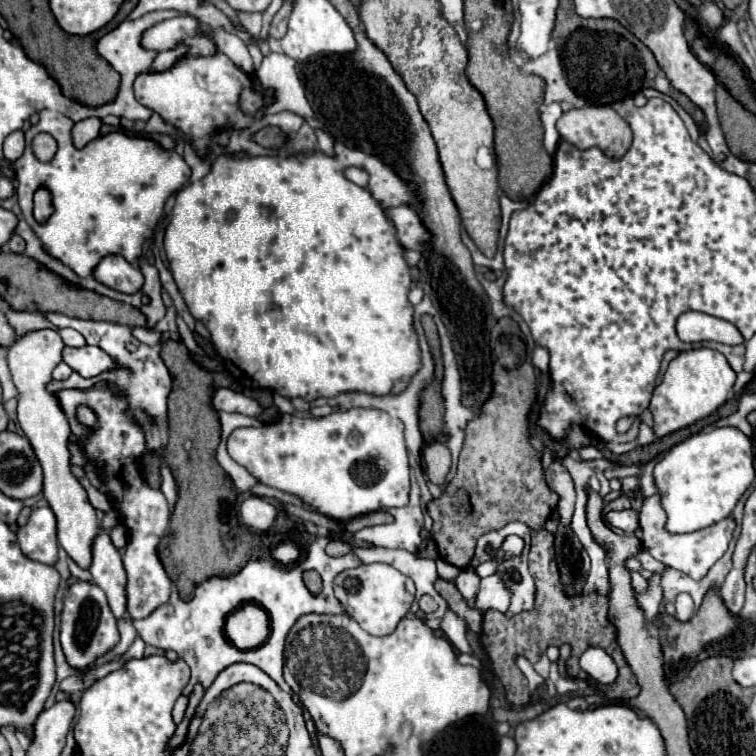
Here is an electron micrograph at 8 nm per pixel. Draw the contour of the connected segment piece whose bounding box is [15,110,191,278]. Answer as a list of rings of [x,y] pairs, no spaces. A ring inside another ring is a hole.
[[[43,110],[39,122],[25,132],[27,146],[15,162],[21,212],[43,248],[81,278],[89,276],[107,254],[121,254],[135,266],[143,242],[153,236],[163,216],[167,198],[189,182],[191,170],[177,152],[165,152],[151,140],[129,138],[123,132],[111,132],[77,150],[71,142],[71,128],[73,122],[61,112]],[[39,132],[51,134],[59,144],[49,162],[37,160],[31,150],[31,140]],[[39,188],[51,192],[53,204],[53,214],[43,224],[33,218],[33,194]]]

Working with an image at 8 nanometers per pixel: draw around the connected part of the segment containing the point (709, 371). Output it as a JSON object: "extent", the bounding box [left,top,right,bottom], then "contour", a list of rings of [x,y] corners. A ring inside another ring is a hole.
{"extent":[649,348,735,438],"contour":[[[699,348],[681,352],[675,360],[671,360],[661,386],[655,388],[649,410],[653,414],[653,432],[663,438],[675,430],[681,430],[711,412],[723,406],[727,400],[734,396],[735,372],[727,364],[727,358],[721,352]]]}

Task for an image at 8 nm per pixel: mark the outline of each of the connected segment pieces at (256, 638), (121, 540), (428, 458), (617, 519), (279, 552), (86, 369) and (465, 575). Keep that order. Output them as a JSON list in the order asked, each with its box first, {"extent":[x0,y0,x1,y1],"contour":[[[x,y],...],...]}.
[{"extent":[225,604,269,650],"contour":[[[245,604],[235,610],[225,624],[227,638],[241,650],[261,646],[269,636],[269,618],[257,604]]]},{"extent":[109,524,127,552],"contour":[[[117,524],[115,528],[111,528],[109,530],[109,538],[111,538],[111,542],[113,542],[113,546],[121,552],[123,548],[125,548],[125,544],[127,544],[127,536],[125,536],[125,526],[123,524]]]},{"extent":[421,440,451,484],"contour":[[[435,440],[435,442],[429,442],[423,446],[421,450],[421,456],[423,456],[423,462],[425,462],[425,472],[427,472],[427,478],[433,482],[433,484],[443,484],[449,468],[451,468],[451,454],[449,454],[449,448]]]},{"extent":[605,510,639,534],"contour":[[[621,510],[621,512],[605,512],[605,524],[611,528],[621,528],[625,534],[635,534],[639,528],[639,512],[637,510]]]},{"extent":[275,542,301,564],"contour":[[[283,542],[279,544],[279,548],[275,550],[275,556],[279,556],[281,564],[295,564],[301,556],[301,550],[295,542]]]},{"extent":[63,346,115,378],"contour":[[[83,346],[83,348],[63,348],[63,360],[79,372],[83,378],[91,378],[101,374],[103,370],[115,368],[113,360],[97,346]]]},{"extent":[455,568,479,608],"contour":[[[475,568],[461,570],[461,574],[455,578],[455,586],[459,588],[459,592],[465,598],[467,606],[475,608],[475,596],[479,592],[479,576],[475,574]]]}]

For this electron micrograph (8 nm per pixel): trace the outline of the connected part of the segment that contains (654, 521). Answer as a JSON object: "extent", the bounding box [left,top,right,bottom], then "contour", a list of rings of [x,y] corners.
{"extent":[641,496,735,580],"contour":[[[659,496],[645,498],[641,508],[641,532],[643,532],[643,546],[663,564],[677,568],[685,574],[689,574],[693,580],[699,580],[707,574],[707,570],[725,554],[727,544],[731,540],[735,522],[731,518],[725,518],[709,528],[691,532],[691,534],[671,534],[665,530],[665,512],[659,504]]]}

